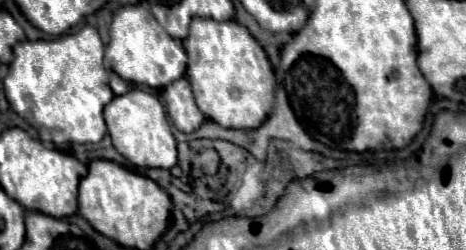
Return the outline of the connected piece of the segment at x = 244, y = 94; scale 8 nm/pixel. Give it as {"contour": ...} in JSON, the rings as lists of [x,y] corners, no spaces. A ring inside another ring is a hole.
{"contour":[[[195,17],[183,47],[189,57],[187,79],[197,107],[207,119],[227,129],[255,129],[267,119],[273,107],[275,75],[263,47],[253,39],[247,27],[233,19],[215,21]]]}

